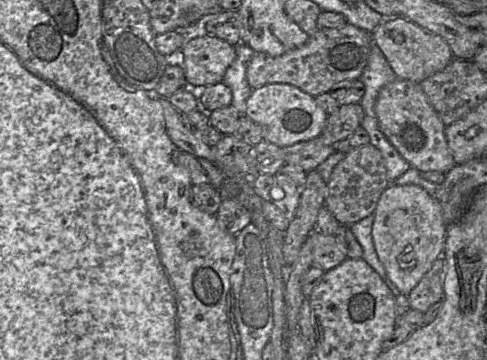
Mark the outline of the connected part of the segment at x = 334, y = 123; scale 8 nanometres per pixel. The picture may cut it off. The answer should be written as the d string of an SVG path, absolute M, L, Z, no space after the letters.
M360 103L339 105L327 116L320 136L329 145L348 139L361 126L362 117L363 109Z

